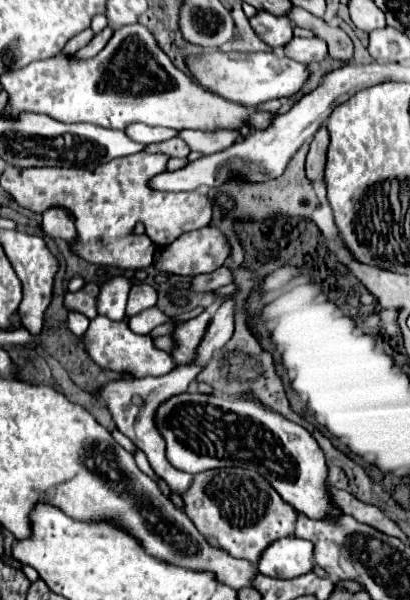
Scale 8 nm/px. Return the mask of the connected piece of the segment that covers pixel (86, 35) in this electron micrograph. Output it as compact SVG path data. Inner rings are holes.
M91 28L82 31L67 42L61 53L74 55L74 53L87 45L94 35Z

